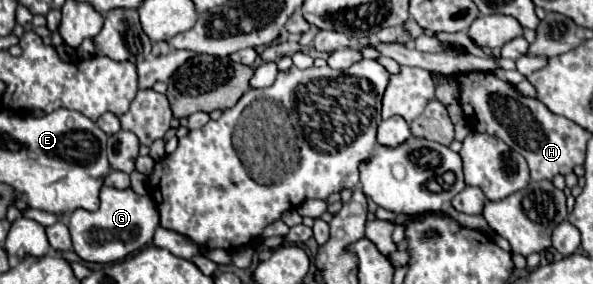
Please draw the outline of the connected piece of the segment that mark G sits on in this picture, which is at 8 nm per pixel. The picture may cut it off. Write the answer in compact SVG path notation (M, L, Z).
M102 186L100 208L96 212L74 210L68 228L74 252L84 262L108 264L108 262L118 262L136 250L142 250L152 240L158 224L160 224L158 208L150 196L138 196L130 188L116 190L110 186Z

